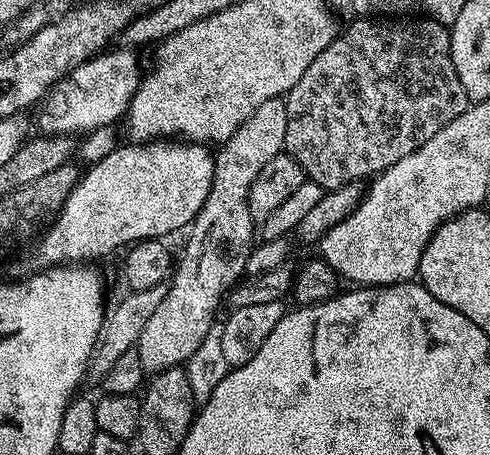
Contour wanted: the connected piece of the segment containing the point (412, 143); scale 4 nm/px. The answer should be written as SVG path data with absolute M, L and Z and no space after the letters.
M357 18L354 21L354 24L349 24L346 28L344 25L338 31L327 50L323 50L323 54L319 54L319 58L315 58L311 66L307 66L307 70L303 70L303 78L295 82L293 89L284 97L285 109L289 115L285 152L293 156L295 162L303 166L306 177L314 180L323 190L342 188L345 184L364 181L364 176L373 178L379 172L386 172L391 166L395 166L395 162L399 162L399 158L407 158L407 154L419 150L423 142L435 138L435 134L439 134L439 130L443 130L447 122L455 122L455 118L459 118L459 114L463 114L463 110L467 110L471 103L467 90L463 82L459 82L459 74L455 70L449 41L450 29L446 25L428 18Z

